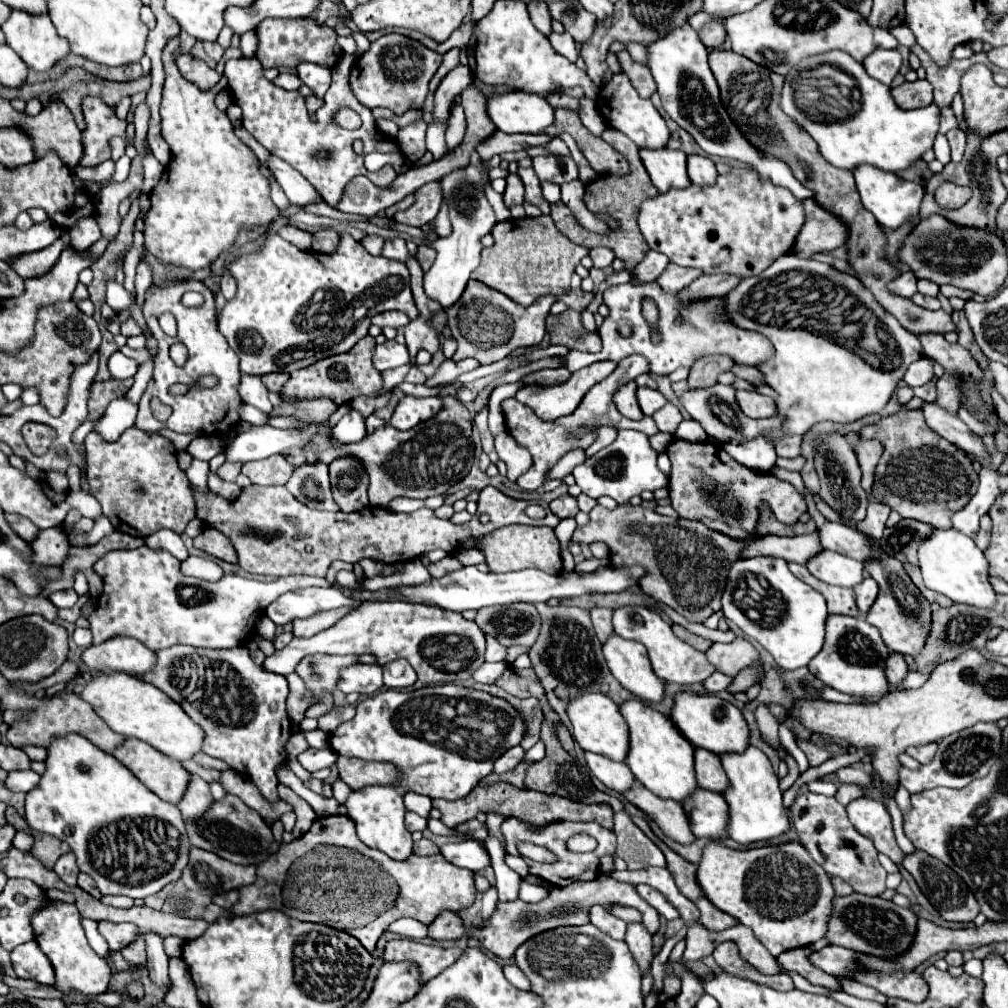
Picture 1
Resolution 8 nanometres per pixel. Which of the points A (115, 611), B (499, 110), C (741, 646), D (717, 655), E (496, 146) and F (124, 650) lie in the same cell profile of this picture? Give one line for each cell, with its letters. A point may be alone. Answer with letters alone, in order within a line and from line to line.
A
B
C D
E
F

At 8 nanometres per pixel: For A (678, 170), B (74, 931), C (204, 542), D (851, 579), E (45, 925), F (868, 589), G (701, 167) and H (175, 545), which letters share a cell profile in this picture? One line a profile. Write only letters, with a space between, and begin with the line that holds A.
A
B E
C
D
F
G
H

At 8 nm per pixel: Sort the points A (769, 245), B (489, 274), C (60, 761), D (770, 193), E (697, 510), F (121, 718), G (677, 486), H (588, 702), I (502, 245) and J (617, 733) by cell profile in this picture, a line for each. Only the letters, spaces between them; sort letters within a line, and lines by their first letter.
A D
B I
C
E G
F
H J

